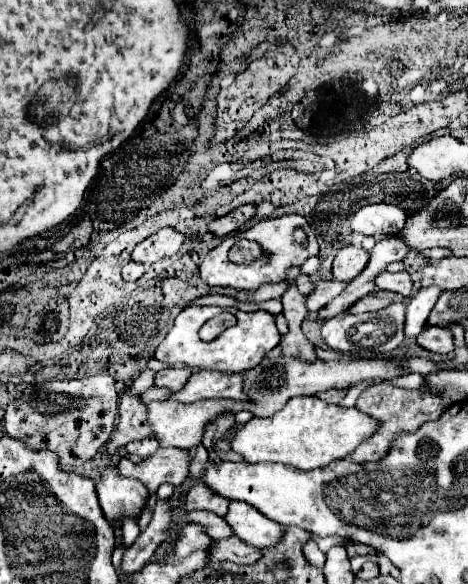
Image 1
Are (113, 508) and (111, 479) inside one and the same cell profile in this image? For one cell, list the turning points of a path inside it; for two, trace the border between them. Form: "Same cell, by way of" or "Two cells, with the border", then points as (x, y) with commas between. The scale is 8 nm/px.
Same cell, by way of (111, 494)

